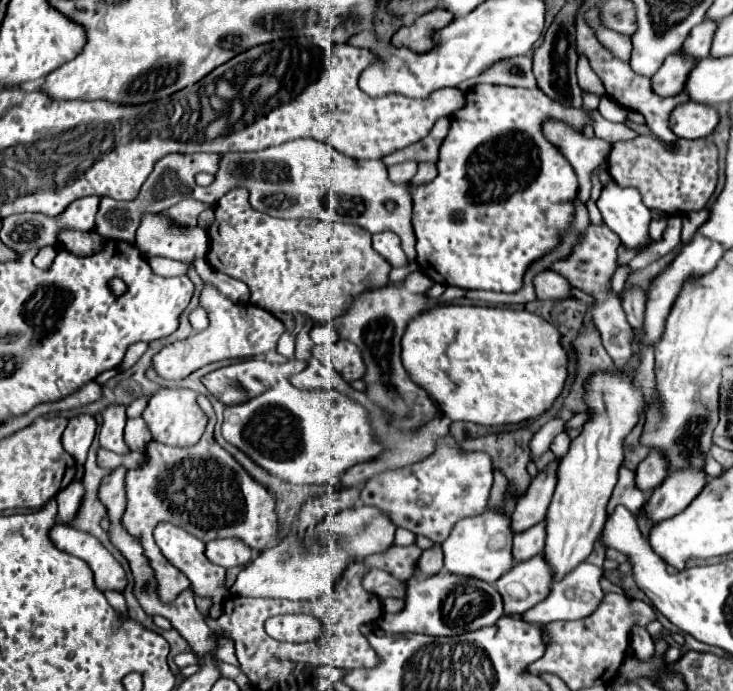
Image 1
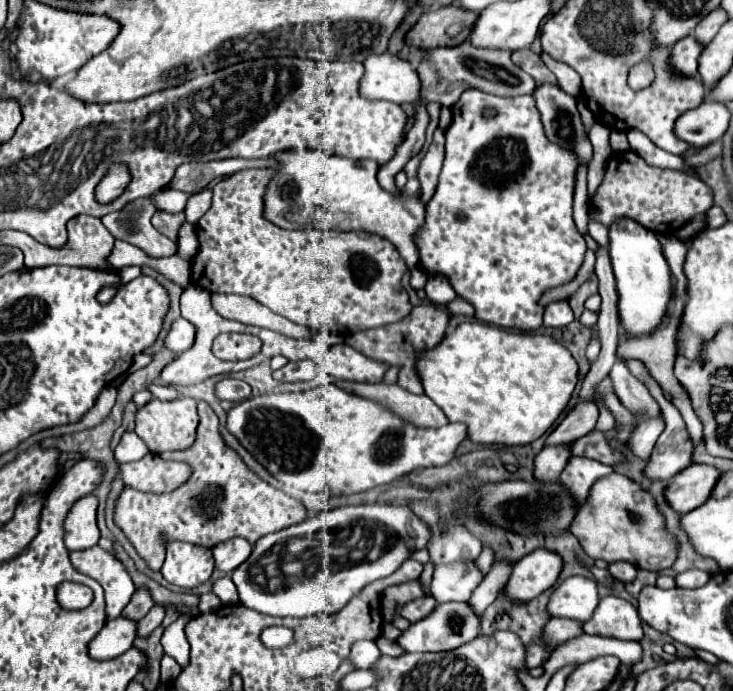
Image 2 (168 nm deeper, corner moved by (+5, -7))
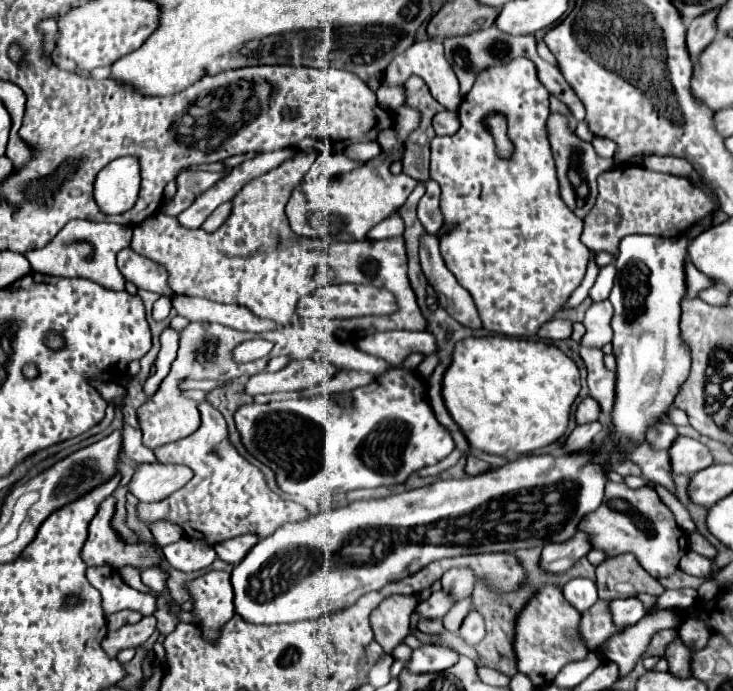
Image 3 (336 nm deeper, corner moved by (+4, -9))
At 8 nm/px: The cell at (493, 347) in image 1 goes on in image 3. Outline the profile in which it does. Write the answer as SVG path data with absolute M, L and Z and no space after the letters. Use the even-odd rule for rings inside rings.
M505 336L469 338L459 342L453 352L453 364L447 368L443 378L445 406L471 448L495 456L529 454L563 438L569 426L569 410L579 390L579 370L559 348L541 340L535 342Z

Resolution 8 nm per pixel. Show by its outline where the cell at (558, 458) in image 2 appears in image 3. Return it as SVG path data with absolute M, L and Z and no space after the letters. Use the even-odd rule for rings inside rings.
M591 422L591 424L581 424L581 426L577 426L577 428L569 434L569 438L567 438L565 446L563 446L563 452L565 452L565 450L583 450L585 446L589 446L589 442L593 442L593 440L599 436L601 430L603 430L601 422Z

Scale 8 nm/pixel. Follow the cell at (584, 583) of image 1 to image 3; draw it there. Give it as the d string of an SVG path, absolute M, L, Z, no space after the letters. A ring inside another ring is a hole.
M573 578L563 586L563 594L579 612L589 610L597 602L597 586L589 578Z

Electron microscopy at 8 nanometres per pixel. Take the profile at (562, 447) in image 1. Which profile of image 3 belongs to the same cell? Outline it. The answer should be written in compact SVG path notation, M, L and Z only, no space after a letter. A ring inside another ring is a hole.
M587 396L585 400L581 400L581 404L577 406L577 424L585 424L585 422L593 422L593 420L597 420L599 418L599 414L601 414L601 410L599 410L599 404L591 398L591 396Z

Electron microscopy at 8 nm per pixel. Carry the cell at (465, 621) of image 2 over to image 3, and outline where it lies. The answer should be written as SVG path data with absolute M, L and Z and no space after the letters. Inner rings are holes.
M421 646L417 650L413 650L413 656L407 664L407 668L413 674L427 674L427 672L443 672L449 666L453 666L453 662L457 662L457 654L449 648L441 648L441 646Z

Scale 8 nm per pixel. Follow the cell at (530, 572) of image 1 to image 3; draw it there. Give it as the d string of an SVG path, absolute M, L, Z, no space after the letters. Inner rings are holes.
M577 530L577 534L569 538L567 542L545 546L543 556L541 556L541 566L549 572L559 574L559 572L569 570L579 558L583 558L591 550L593 546L589 542L589 534Z

